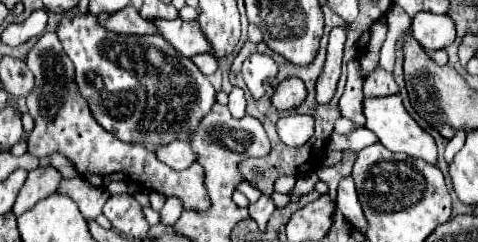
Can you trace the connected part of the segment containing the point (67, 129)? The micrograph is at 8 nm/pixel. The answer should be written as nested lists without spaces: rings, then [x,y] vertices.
[[[42,34],[28,52],[26,64],[34,74],[34,88],[26,96],[28,112],[36,120],[34,130],[28,136],[30,154],[48,156],[52,152],[62,152],[74,162],[80,176],[94,186],[106,186],[110,180],[132,180],[146,190],[156,190],[164,196],[176,196],[184,210],[204,212],[210,208],[210,196],[206,194],[204,170],[200,164],[192,164],[190,168],[176,172],[150,154],[144,146],[122,142],[96,122],[86,106],[86,100],[82,94],[78,94],[78,86],[74,82],[74,64],[70,62],[56,34]]]

